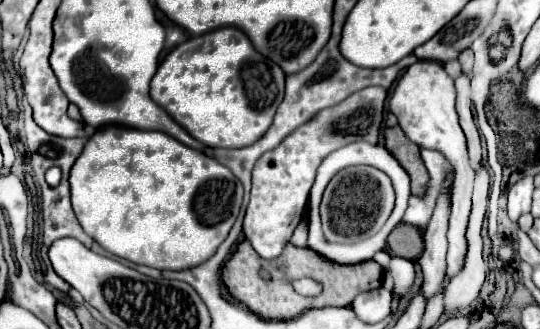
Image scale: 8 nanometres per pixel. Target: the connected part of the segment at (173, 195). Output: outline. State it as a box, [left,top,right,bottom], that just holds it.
[71,126,243,270]

